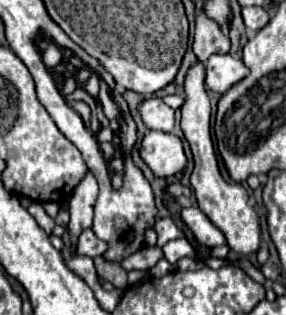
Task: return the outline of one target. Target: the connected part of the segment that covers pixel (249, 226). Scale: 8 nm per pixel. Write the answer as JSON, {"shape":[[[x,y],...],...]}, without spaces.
{"shape":[[[195,60],[187,74],[185,74],[185,104],[181,106],[181,130],[191,146],[195,168],[191,174],[191,188],[195,192],[199,208],[205,212],[205,216],[223,232],[227,246],[235,250],[239,256],[247,256],[251,252],[259,250],[259,240],[261,240],[261,230],[259,230],[259,220],[257,214],[249,202],[247,190],[241,184],[227,184],[217,168],[217,158],[213,152],[213,142],[209,134],[209,118],[211,118],[211,106],[209,106],[209,96],[205,92],[205,66],[203,62]]]}

